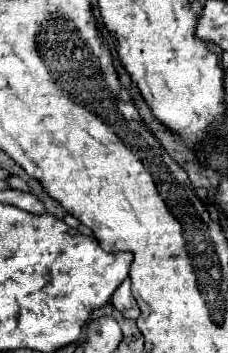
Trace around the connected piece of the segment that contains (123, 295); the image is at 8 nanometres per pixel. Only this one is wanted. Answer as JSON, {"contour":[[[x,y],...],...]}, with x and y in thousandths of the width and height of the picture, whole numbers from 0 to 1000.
{"contour":[[[553,788],[526,810],[518,810],[518,822],[491,833],[491,867],[509,873],[509,878],[526,878],[535,884],[535,895],[544,901],[579,901],[579,907],[596,907],[605,895],[614,895],[614,873],[605,873],[605,861],[596,861],[596,850],[588,850],[588,839],[579,839],[579,822],[570,822],[570,788]]]}

